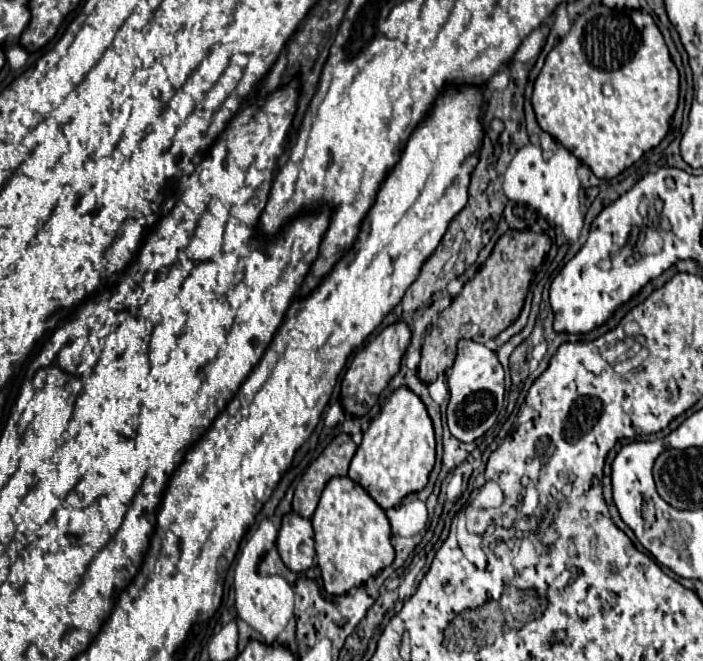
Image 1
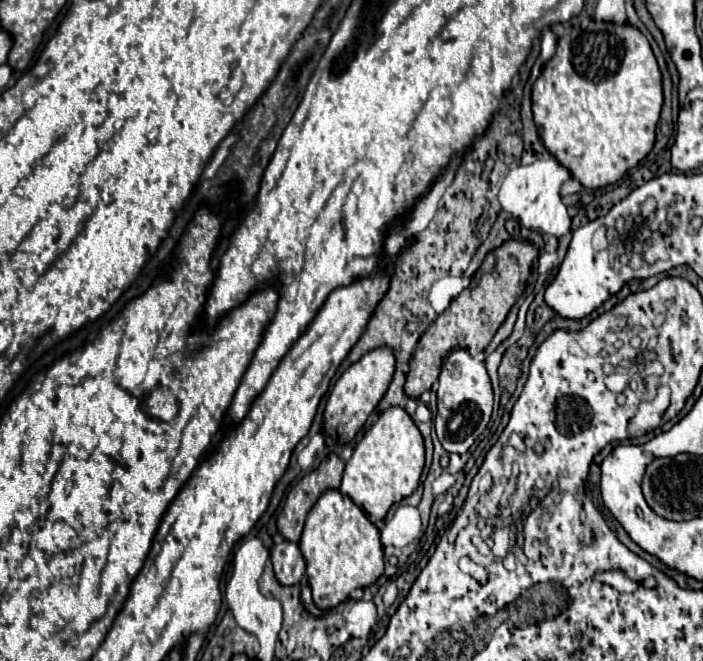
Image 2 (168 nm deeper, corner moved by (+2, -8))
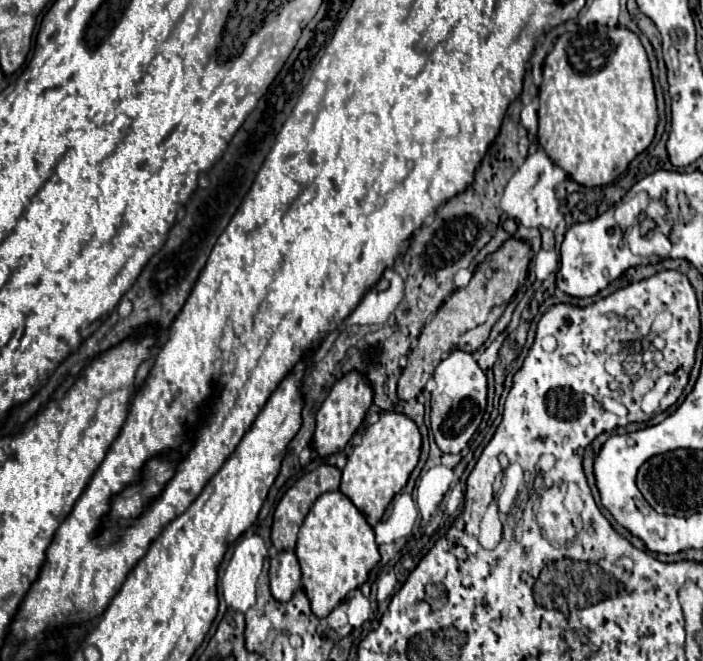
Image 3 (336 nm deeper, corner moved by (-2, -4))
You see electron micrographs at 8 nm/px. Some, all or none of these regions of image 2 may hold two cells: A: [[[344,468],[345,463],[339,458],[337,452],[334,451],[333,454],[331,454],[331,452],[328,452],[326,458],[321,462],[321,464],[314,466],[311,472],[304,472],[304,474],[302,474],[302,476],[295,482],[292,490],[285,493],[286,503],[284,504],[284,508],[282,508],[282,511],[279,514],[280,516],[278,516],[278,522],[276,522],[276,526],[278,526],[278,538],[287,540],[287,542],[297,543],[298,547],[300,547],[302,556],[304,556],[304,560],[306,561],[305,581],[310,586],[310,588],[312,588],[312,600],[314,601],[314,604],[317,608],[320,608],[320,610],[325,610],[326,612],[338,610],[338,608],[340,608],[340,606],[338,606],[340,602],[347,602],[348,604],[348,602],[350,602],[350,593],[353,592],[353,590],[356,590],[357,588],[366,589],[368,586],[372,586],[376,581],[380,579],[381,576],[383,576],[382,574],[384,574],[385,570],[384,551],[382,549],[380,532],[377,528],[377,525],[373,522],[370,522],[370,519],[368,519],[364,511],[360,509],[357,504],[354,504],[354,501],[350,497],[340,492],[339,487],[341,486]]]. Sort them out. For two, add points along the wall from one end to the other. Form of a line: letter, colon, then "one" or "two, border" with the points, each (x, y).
A: two, border (338, 489), (326, 489), (317, 498), (305, 517), (297, 543)

